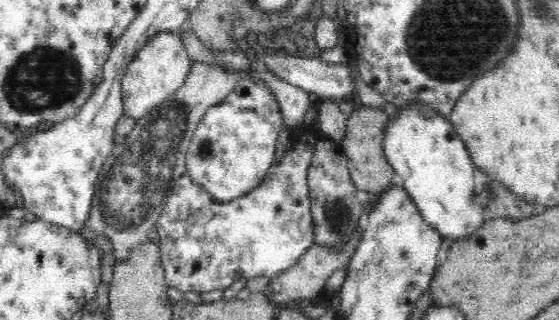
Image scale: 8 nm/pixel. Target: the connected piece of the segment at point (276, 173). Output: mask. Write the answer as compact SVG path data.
M301 123L289 131L291 145L280 161L269 166L260 183L231 201L216 200L202 182L184 173L173 185L162 213L154 221L152 237L156 242L157 255L164 270L164 281L168 287L181 292L193 291L202 294L213 289L224 289L239 279L272 277L288 267L296 265L304 251L313 246L314 224L312 224L310 188L308 174L315 157L315 145L319 142L320 130L313 125Z

